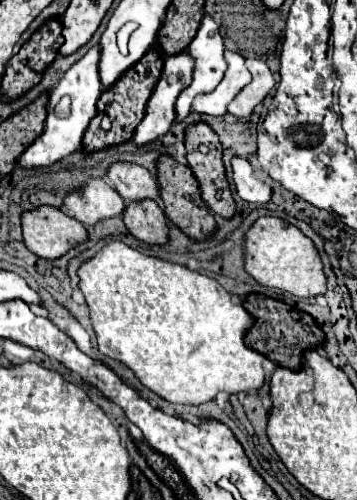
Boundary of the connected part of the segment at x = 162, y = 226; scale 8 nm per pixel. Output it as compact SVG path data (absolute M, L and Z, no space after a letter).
M139 200L127 204L123 210L123 222L127 230L147 244L165 244L167 236L167 218L163 208L155 200Z

